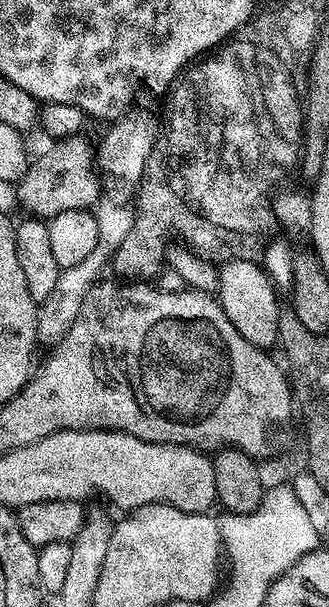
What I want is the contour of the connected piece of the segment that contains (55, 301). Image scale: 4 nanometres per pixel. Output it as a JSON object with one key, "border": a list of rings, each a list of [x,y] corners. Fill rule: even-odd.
{"border":[[[100,194],[97,204],[97,245],[93,245],[89,257],[84,257],[78,265],[62,268],[57,277],[57,285],[53,285],[53,293],[38,304],[37,340],[42,346],[44,343],[44,348],[50,349],[60,343],[73,325],[85,293],[89,293],[89,289],[93,289],[93,285],[100,282],[102,275],[99,274],[102,273],[103,266],[107,267],[112,262],[121,241],[124,241],[125,235],[133,227],[134,211],[134,202],[122,203],[115,195]]]}

